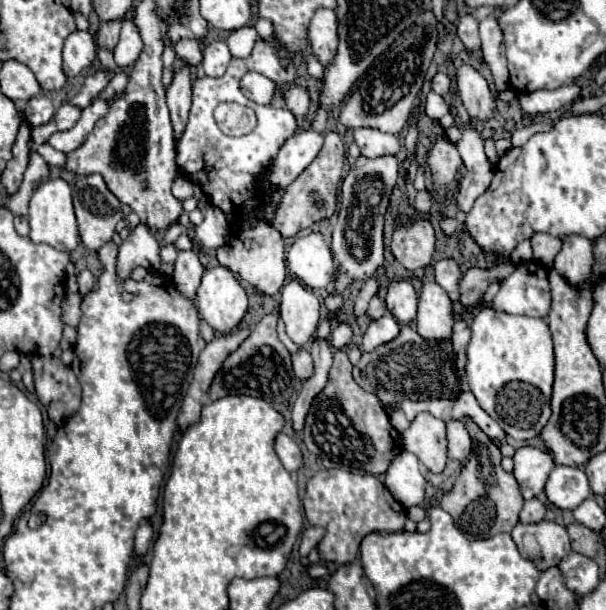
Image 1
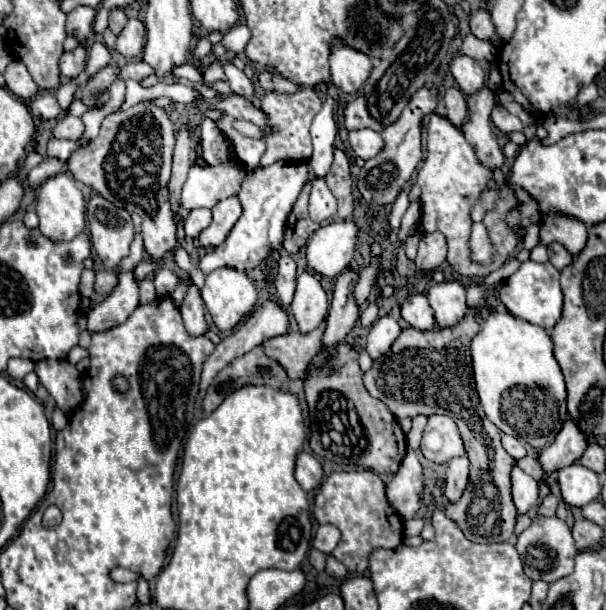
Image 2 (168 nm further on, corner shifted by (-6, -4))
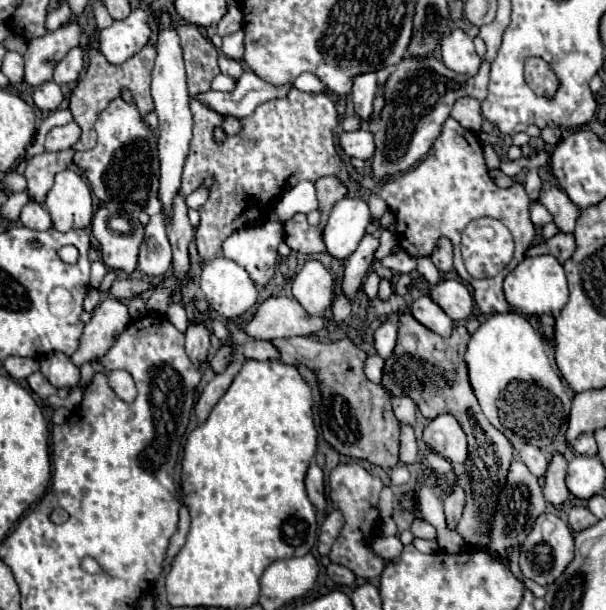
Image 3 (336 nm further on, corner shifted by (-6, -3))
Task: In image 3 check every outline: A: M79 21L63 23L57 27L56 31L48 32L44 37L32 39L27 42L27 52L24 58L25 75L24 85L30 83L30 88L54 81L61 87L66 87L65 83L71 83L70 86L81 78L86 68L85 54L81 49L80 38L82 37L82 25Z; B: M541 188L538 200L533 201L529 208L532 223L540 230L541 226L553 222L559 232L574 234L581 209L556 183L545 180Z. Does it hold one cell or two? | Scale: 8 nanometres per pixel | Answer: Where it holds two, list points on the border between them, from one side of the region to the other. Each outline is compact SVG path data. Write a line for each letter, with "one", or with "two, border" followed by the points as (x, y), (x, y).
A: two, border (78, 46), (74, 46), (54, 66), (52, 71), (53, 79)
B: two, border (536, 200), (550, 213), (553, 221)

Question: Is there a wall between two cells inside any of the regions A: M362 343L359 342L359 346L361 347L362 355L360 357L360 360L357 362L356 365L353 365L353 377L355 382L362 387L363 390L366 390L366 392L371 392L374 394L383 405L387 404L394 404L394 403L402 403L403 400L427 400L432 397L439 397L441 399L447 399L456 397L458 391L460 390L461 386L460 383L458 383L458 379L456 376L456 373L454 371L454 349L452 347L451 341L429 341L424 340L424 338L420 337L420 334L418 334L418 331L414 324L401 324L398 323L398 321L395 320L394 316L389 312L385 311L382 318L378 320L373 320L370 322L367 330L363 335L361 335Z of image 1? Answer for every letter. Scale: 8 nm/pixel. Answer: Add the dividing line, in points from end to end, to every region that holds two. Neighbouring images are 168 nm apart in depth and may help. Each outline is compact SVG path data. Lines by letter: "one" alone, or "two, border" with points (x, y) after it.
A: two, border (402, 324), (395, 337), (371, 351), (362, 351)

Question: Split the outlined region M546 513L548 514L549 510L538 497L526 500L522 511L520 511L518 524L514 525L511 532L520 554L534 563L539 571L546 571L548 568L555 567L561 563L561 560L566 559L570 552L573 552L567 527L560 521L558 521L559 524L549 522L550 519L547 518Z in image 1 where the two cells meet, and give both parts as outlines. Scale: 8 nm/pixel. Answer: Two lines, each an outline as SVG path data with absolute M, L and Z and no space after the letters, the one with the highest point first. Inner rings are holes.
M531 498L526 500L523 504L522 511L520 511L519 521L524 524L535 524L547 518L549 510L539 498Z
M546 518L535 524L518 521L511 535L524 558L534 563L539 571L555 567L569 556L571 541L567 527L562 522L549 522Z

